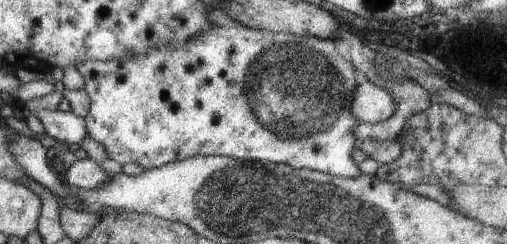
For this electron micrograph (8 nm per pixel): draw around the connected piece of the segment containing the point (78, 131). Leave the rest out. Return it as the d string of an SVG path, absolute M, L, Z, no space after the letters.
M42 109L33 112L33 115L41 122L44 133L56 141L78 144L85 138L86 128L84 118L75 116L70 110Z

